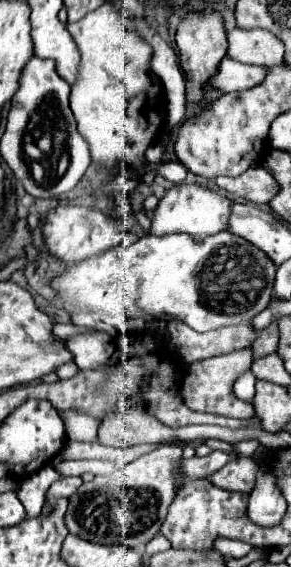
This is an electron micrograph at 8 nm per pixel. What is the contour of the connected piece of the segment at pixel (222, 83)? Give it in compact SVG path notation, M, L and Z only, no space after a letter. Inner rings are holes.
M223 58L219 62L219 70L215 72L215 78L211 78L209 86L221 90L221 92L241 92L247 88L253 88L255 84L263 82L267 76L265 66L251 66L251 64L241 64L231 58Z

